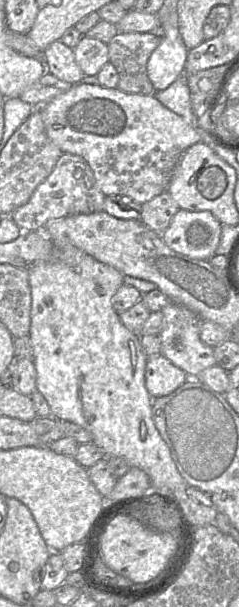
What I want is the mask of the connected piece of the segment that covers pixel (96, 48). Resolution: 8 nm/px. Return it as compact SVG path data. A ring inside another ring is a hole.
M82 36L73 51L76 63L85 76L97 75L109 62L107 44L94 38Z

